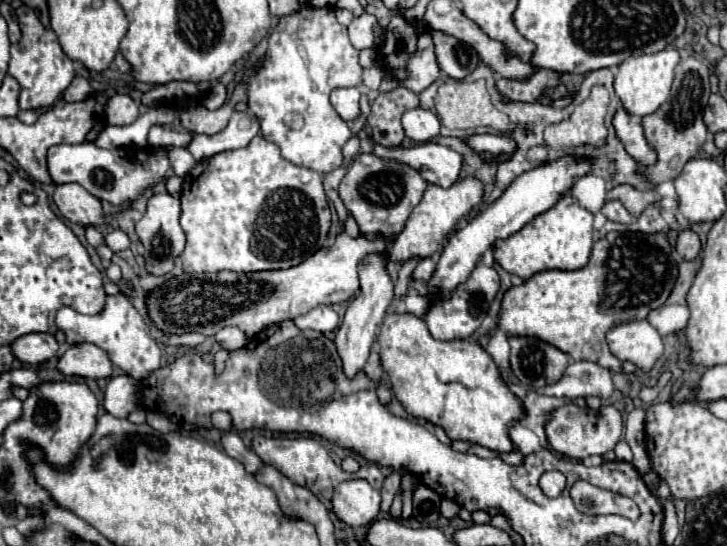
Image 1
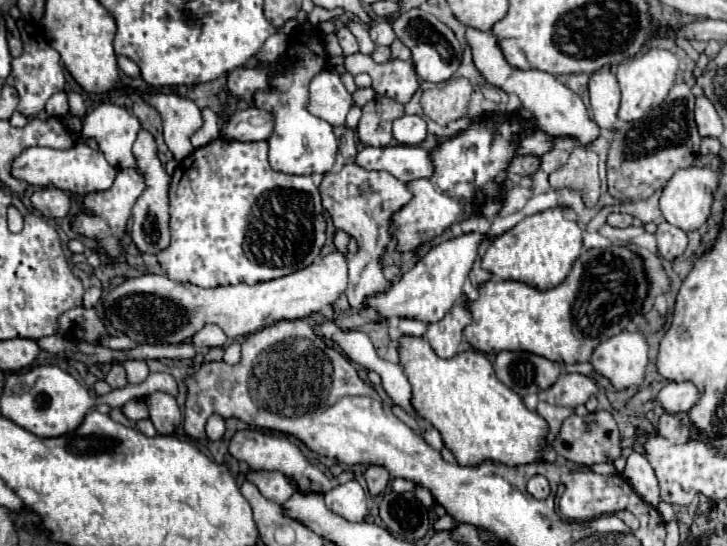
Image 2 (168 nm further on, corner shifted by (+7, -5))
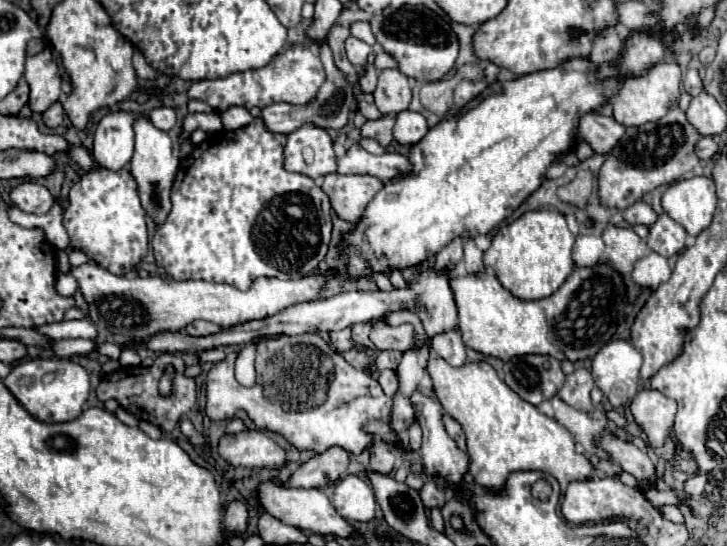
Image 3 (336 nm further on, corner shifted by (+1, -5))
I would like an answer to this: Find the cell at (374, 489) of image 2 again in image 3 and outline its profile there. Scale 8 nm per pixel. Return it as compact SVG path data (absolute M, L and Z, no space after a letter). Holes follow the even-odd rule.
M385 441L373 443L371 445L371 465L369 465L369 469L373 473L389 475L395 469L395 459L397 459L395 451L389 449L389 445L385 445Z

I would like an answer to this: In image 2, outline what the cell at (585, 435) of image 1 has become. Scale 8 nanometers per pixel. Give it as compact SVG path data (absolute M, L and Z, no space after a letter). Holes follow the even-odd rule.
M595 411L585 417L573 415L569 417L569 421L563 423L559 437L553 441L553 449L565 459L579 465L587 465L587 467L595 463L613 463L615 459L621 457L621 435L613 415L607 411Z

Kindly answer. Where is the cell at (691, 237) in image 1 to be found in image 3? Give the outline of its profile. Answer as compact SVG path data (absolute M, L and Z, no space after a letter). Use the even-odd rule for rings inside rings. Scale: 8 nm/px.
M663 213L655 221L655 225L649 227L647 245L655 253L659 253L663 257L671 257L685 249L685 239L687 239L685 229L679 223L675 223L667 213Z

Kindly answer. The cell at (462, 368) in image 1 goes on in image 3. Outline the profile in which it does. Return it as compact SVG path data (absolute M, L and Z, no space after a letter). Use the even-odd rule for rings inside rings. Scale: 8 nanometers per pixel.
M429 357L427 373L433 381L435 399L443 405L445 415L455 419L465 433L469 473L475 483L497 491L505 485L511 471L537 469L551 473L561 483L561 491L565 491L571 481L589 479L593 475L593 465L589 459L575 453L571 433L561 423L543 415L535 405L523 401L515 391L511 391L487 361L465 363L455 369L441 357Z

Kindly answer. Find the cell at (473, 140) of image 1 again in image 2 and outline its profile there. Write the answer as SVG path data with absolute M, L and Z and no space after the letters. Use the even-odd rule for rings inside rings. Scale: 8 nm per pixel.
M539 129L533 137L525 137L521 141L521 155L545 155L553 147L555 147L555 137Z

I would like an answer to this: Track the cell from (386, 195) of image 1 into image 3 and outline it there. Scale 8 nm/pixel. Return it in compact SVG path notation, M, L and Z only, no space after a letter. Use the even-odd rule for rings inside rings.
M329 173L321 189L329 195L337 217L349 223L359 223L367 203L379 193L383 183L371 175L341 175Z

